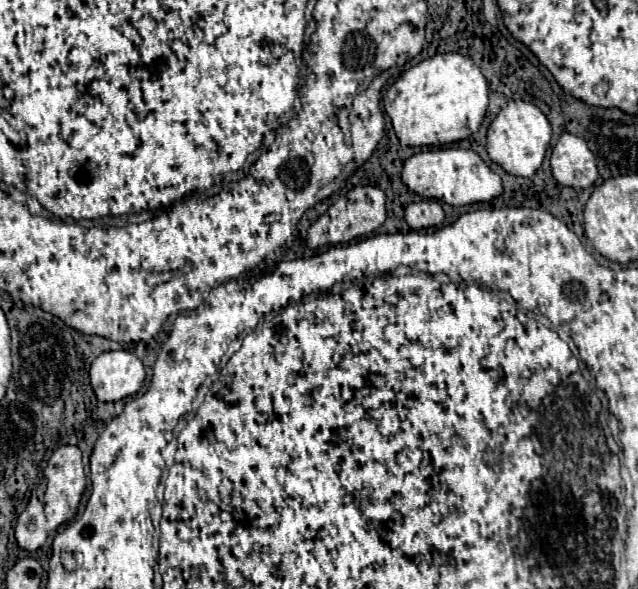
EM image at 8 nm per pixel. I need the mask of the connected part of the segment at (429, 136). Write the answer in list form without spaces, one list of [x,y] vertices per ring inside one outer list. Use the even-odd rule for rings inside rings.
[[[440,53],[406,69],[386,91],[384,111],[402,145],[446,145],[478,131],[488,107],[488,81],[472,59]]]

